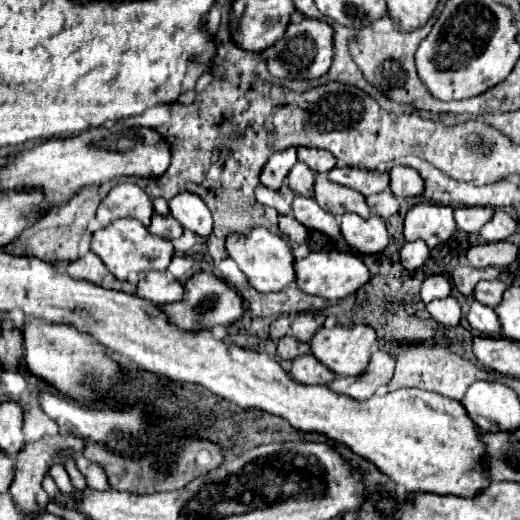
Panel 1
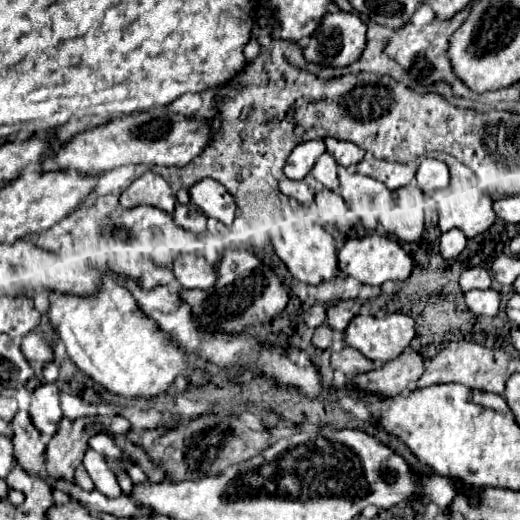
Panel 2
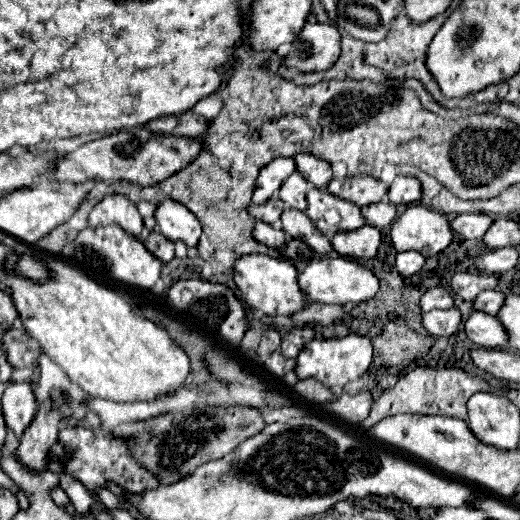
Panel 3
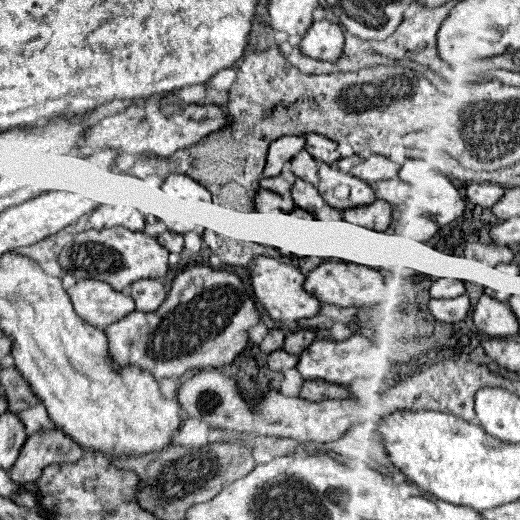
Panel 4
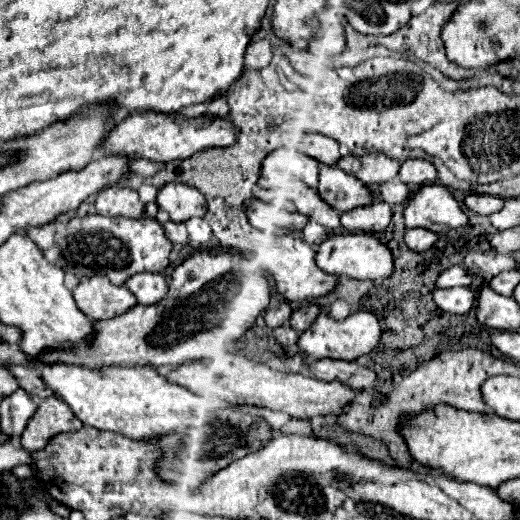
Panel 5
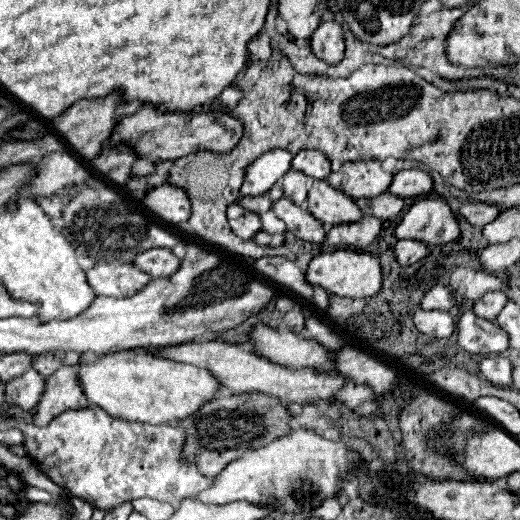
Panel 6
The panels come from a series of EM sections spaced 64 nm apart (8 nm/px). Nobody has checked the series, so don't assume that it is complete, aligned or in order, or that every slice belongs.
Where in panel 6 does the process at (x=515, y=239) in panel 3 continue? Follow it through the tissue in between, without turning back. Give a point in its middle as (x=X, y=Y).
(x=509, y=224)

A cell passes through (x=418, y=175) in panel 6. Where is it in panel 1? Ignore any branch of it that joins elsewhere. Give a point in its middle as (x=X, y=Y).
(x=405, y=182)

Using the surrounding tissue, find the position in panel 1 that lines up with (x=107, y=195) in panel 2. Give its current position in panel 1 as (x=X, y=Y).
(x=83, y=206)

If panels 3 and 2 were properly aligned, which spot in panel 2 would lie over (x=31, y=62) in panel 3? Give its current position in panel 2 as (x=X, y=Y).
(x=65, y=35)

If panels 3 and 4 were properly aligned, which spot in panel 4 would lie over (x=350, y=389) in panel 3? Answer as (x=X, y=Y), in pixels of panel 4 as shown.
(x=358, y=388)

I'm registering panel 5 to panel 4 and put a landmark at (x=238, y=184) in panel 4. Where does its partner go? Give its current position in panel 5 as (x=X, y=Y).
(x=235, y=196)

